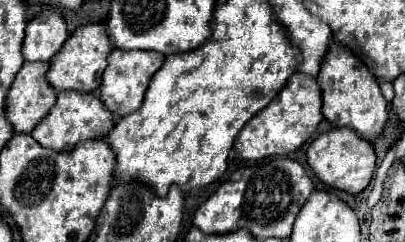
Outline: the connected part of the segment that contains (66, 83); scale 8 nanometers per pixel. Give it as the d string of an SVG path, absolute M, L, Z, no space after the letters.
M101 22L83 24L67 38L67 42L61 46L59 54L55 54L55 58L51 58L51 68L47 72L47 80L57 92L63 92L63 90L95 92L101 84L101 76L107 66L109 52L111 52L111 42L107 38L105 26Z

